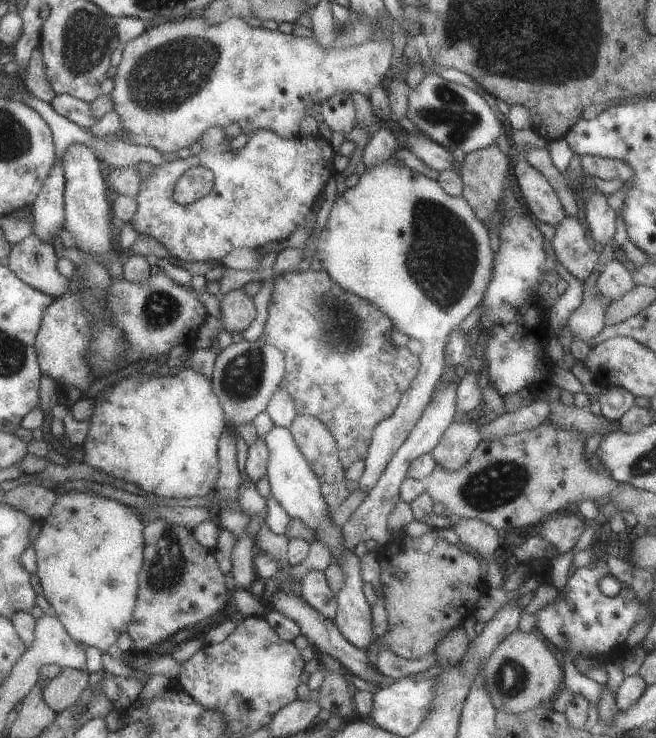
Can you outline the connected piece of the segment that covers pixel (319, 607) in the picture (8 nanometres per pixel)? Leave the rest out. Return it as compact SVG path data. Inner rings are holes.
M310 571L301 580L301 597L320 614L334 620L337 602L333 590L328 586L324 571Z

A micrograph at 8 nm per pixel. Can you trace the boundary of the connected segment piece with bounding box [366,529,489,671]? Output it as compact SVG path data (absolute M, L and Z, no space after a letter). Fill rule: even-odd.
M432 529L432 530L428 530L428 532L422 534L422 536L420 537L409 537L405 532L400 532L398 534L396 534L396 536L388 541L386 544L384 544L383 546L379 546L379 558L378 558L378 562L380 564L380 584L382 586L382 598L384 598L384 608L386 609L387 615L388 615L388 628L387 628L387 633L381 637L376 637L375 638L375 642L371 645L371 647L369 649L366 649L366 656L369 658L369 661L375 666L375 669L378 671L378 668L376 667L376 658L377 658L377 653L380 649L380 646L384 645L386 646L386 648L390 648L390 650L392 650L393 652L395 652L396 654L398 654L398 656L402 656L402 658L407 658L407 659L415 659L415 658L424 658L425 656L428 656L430 654L433 654L436 650L436 647L438 646L438 644L440 644L442 642L442 639L448 634L448 632L450 632L451 630L456 629L458 626L461 626L467 619L468 616L471 616L472 614L474 614L476 612L476 603L477 600L480 600L481 596L484 596L485 593L488 592L489 589L489 584L488 582L486 582L484 574L485 574L485 568L483 567L483 564L481 564L480 562L478 562L476 560L475 557L467 554L464 550L462 550L462 548L460 547L460 545L455 545L452 544L448 541L446 541L446 539L440 537L437 533L437 529Z

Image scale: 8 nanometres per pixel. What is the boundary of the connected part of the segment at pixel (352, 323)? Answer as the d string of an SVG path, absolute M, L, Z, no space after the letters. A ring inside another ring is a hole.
M313 269L298 271L286 271L281 275L276 275L274 278L274 286L272 286L272 294L268 303L268 317L266 320L265 328L258 341L267 345L276 347L281 354L284 354L285 362L285 375L280 384L280 388L286 390L292 397L295 409L298 415L315 416L322 424L330 431L337 443L337 451L339 454L339 461L342 468L348 468L357 460L362 460L367 455L374 427L380 424L384 419L392 416L396 410L397 403L401 396L408 390L410 383L414 380L416 373L419 369L419 356L414 355L408 348L392 343L390 334L392 329L395 328L394 323L388 315L385 315L376 305L369 303L366 299L361 299L350 291L345 291L339 284L333 282L328 273L324 271L316 271Z

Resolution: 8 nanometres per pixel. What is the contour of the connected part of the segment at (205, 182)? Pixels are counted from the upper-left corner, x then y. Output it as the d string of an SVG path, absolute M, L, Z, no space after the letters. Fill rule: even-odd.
M202 165L189 168L172 188L172 200L187 205L206 196L213 187L214 175Z

